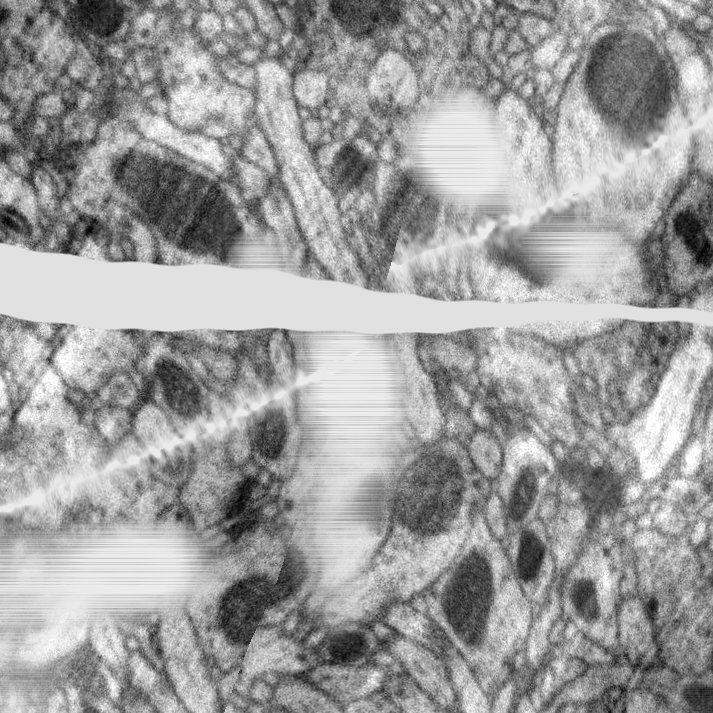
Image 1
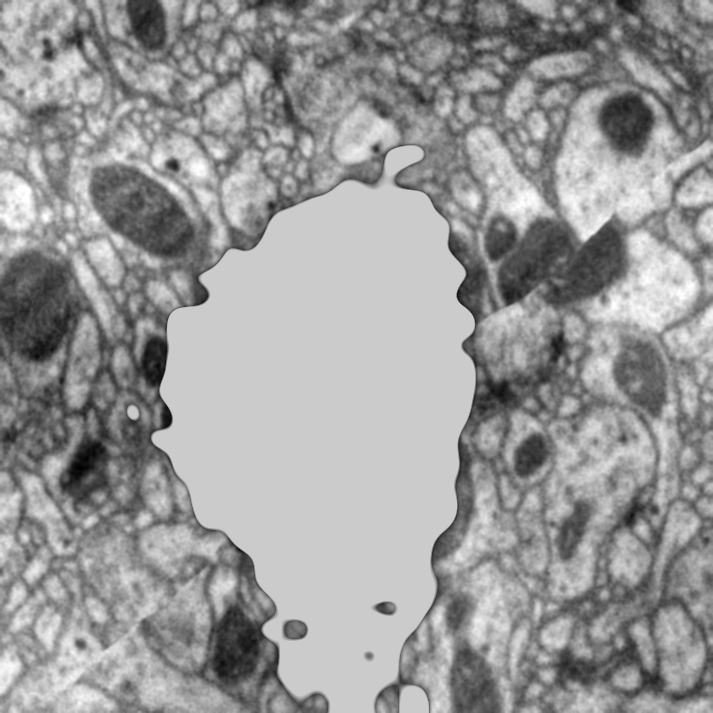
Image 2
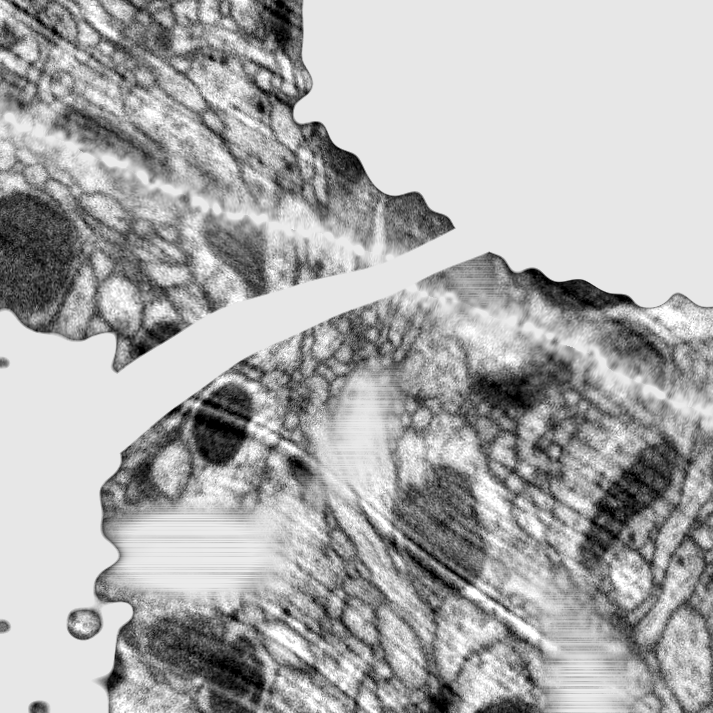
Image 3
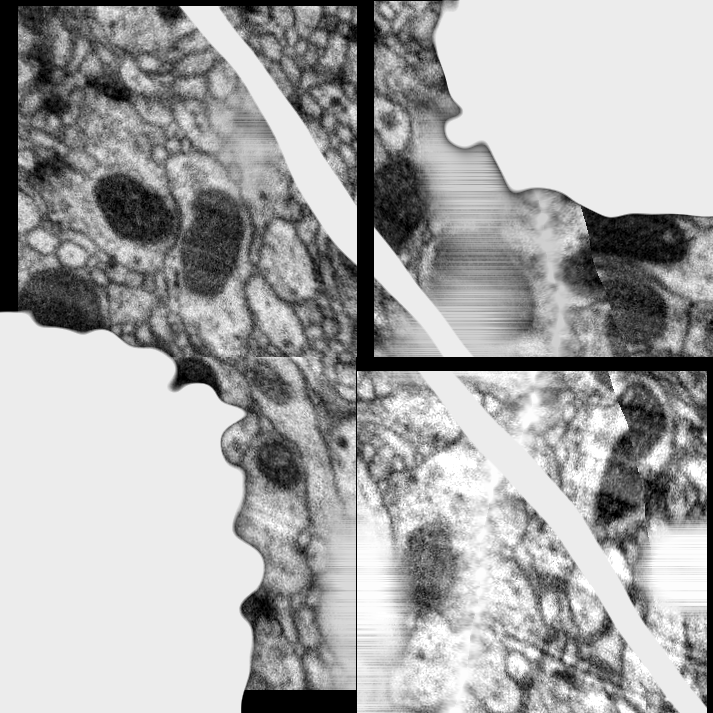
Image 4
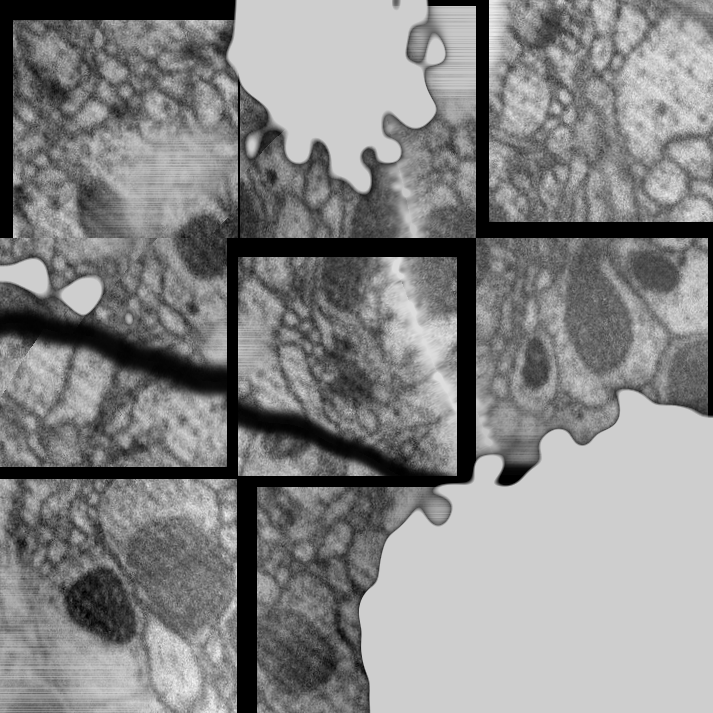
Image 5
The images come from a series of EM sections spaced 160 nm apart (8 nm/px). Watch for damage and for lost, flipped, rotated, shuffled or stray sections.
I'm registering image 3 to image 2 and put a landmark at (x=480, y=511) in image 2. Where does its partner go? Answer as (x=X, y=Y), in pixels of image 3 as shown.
(x=493, y=542)

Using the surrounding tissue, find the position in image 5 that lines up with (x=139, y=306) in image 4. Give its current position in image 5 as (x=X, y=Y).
(x=126, y=298)

